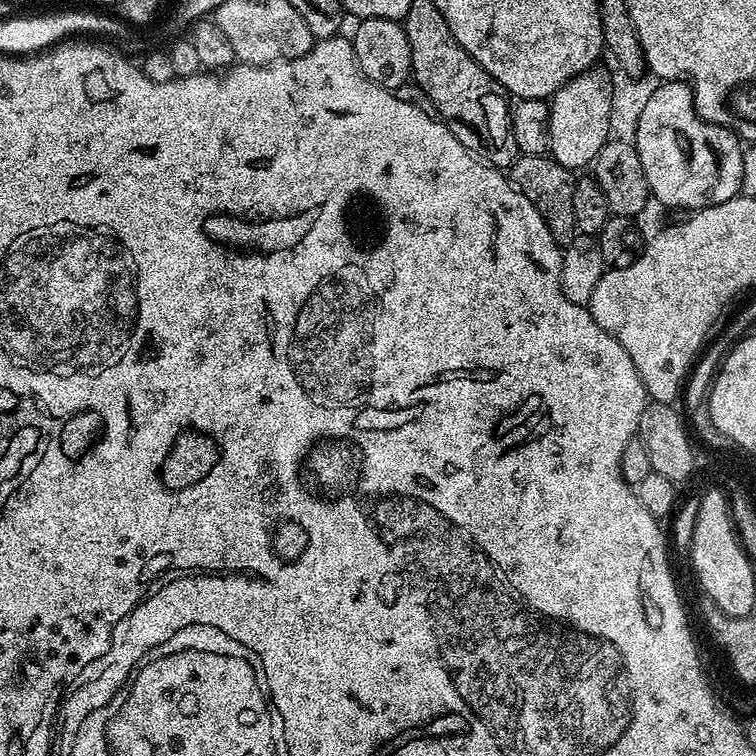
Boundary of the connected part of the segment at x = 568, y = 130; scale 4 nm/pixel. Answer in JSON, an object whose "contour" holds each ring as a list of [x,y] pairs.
{"contour":[[[593,66],[573,76],[550,97],[550,146],[552,159],[562,166],[587,169],[609,139],[611,78],[604,66]]]}

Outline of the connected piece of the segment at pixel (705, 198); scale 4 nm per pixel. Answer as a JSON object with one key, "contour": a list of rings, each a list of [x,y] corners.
{"contour":[[[670,80],[661,83],[650,95],[638,118],[635,140],[638,158],[642,158],[642,170],[646,174],[648,190],[653,201],[662,204],[665,209],[686,207],[693,210],[718,206],[727,200],[741,195],[743,186],[743,154],[741,137],[723,128],[703,120],[696,113],[696,103],[692,97],[692,85],[684,80]]]}

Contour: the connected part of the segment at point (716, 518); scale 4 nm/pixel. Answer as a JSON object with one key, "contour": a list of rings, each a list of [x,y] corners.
{"contour":[[[708,496],[700,510],[700,524],[690,524],[692,534],[692,568],[696,571],[696,580],[705,597],[713,599],[718,607],[728,616],[737,616],[739,612],[748,612],[748,604],[752,604],[752,572],[748,572],[748,563],[740,556],[740,548],[736,540],[732,540],[732,523],[728,520],[728,508],[724,508],[724,500],[720,496]]]}

